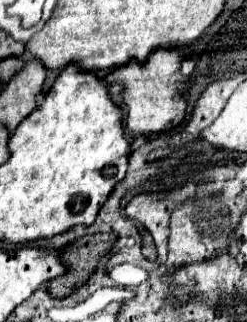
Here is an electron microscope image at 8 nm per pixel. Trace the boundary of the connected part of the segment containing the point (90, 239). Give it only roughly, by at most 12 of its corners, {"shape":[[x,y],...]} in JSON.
{"shape":[[114,233],[72,241],[62,251],[66,273],[48,281],[62,299],[84,285],[98,259],[110,251]]}

